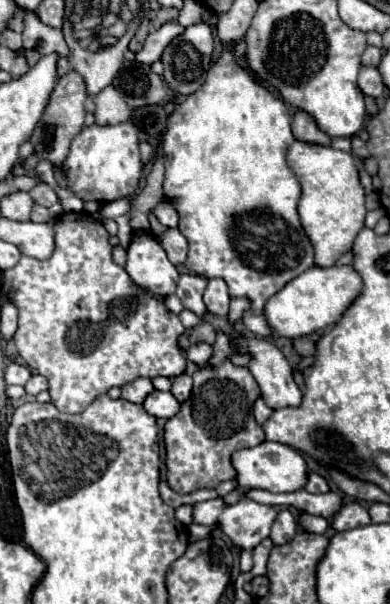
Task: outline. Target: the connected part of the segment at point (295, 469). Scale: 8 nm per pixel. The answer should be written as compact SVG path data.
M264 440L262 444L254 446L254 448L244 448L244 450L236 450L232 454L232 466L236 470L236 482L238 486L224 496L226 504L236 504L248 490L268 490L268 492L294 492L304 488L306 484L306 462L300 456L300 452L296 452L294 448L280 444L280 442L268 442Z

